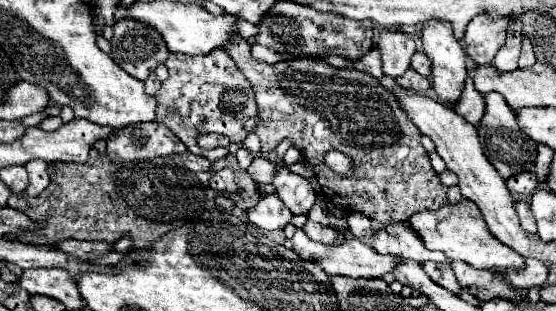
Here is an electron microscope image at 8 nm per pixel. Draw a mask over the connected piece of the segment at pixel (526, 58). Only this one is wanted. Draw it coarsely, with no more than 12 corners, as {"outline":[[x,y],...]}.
{"outline":[[523,36],[519,68],[533,66],[535,54],[527,36]]}

